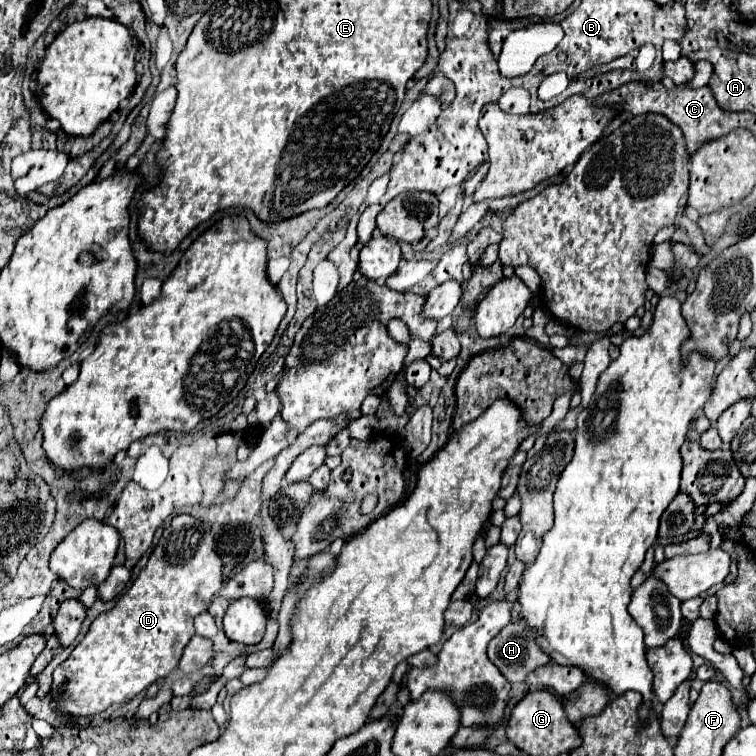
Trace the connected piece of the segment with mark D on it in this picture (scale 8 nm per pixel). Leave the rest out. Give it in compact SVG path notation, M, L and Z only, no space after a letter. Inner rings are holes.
M189 513L175 515L171 523L163 529L159 543L155 545L139 577L133 581L131 589L123 597L119 597L119 601L111 611L101 613L91 623L81 643L55 669L51 699L55 701L57 711L69 715L83 715L83 717L101 713L113 703L131 701L137 693L147 689L151 683L167 677L177 667L183 647L195 635L195 627L193 627L195 615L207 611L213 595L223 587L221 565L223 563L215 553L215 539L211 533L211 525L195 519Z

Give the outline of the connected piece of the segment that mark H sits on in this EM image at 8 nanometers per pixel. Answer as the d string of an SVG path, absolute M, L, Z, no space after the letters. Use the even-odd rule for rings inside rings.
M523 621L509 623L505 629L501 629L491 639L487 657L509 683L521 683L533 669L549 663L547 655L539 651L535 635L523 629Z

